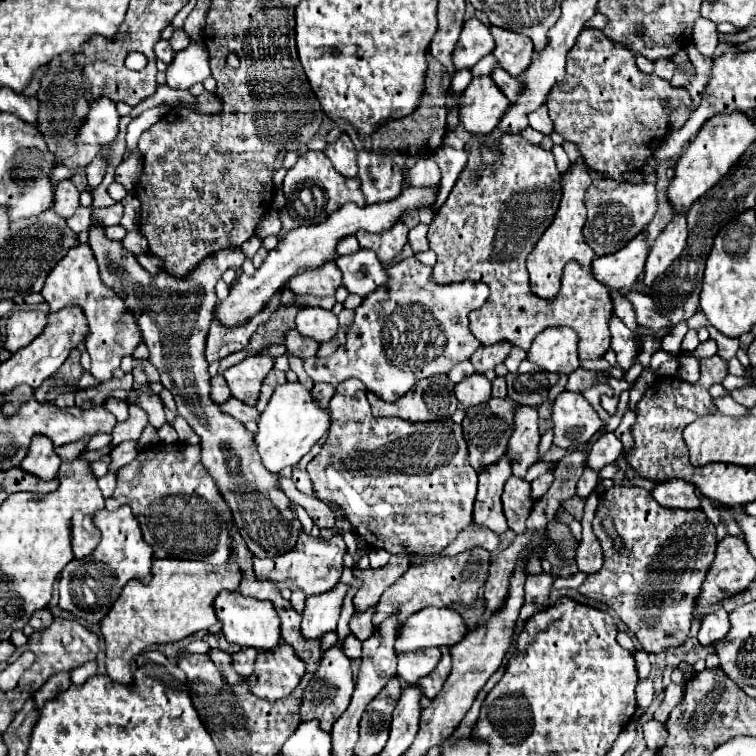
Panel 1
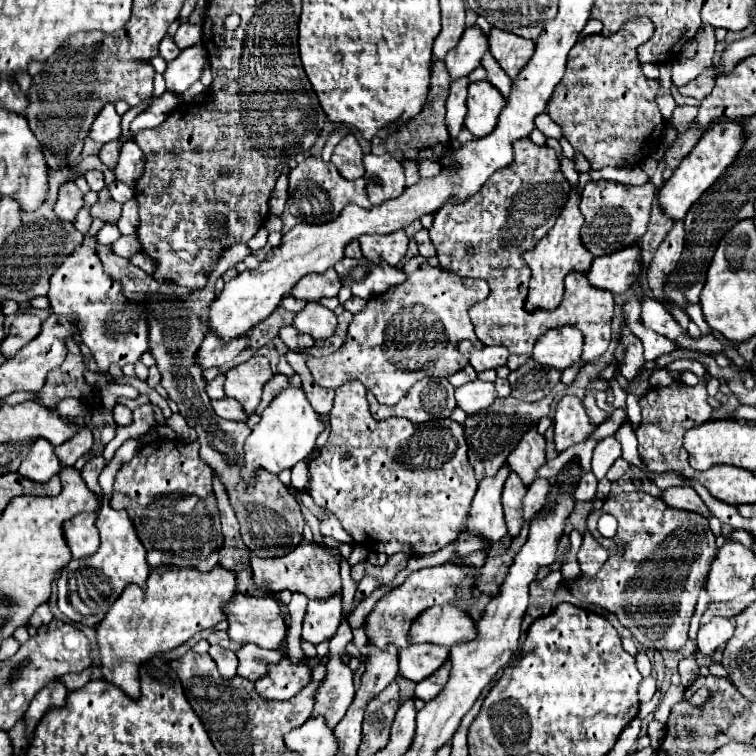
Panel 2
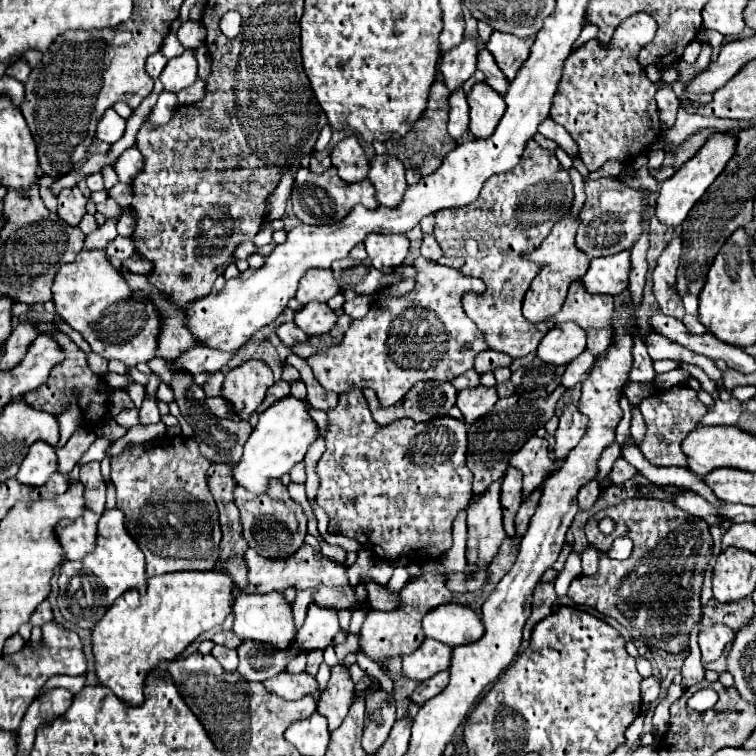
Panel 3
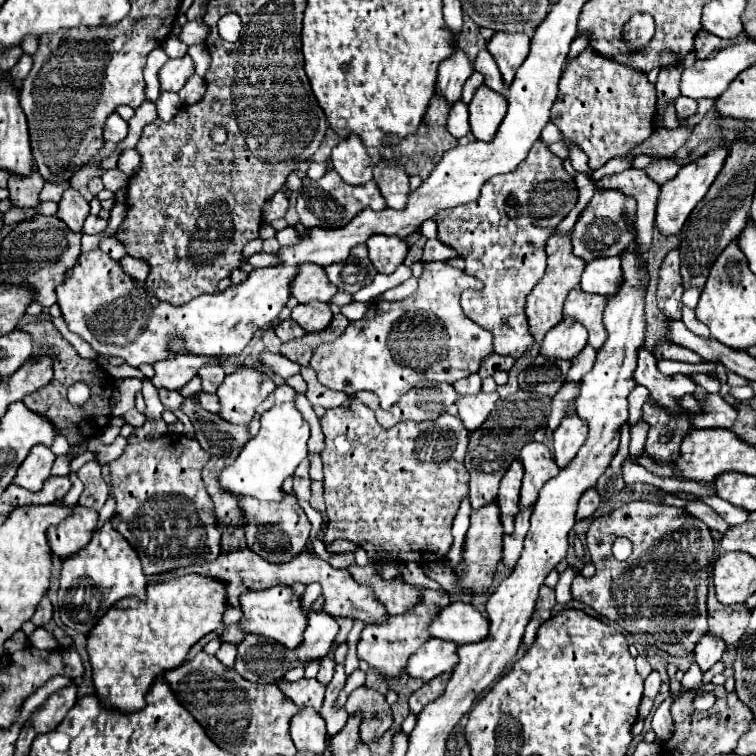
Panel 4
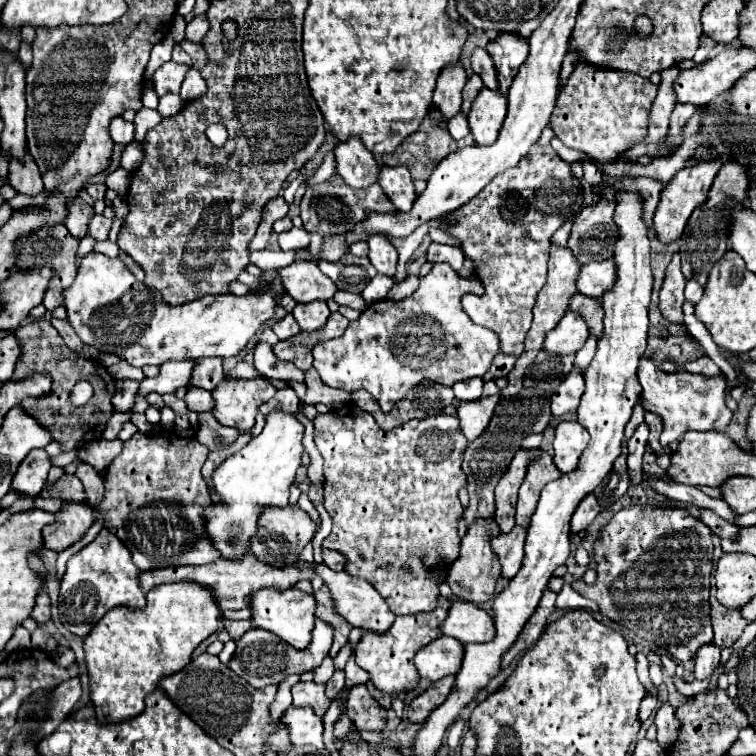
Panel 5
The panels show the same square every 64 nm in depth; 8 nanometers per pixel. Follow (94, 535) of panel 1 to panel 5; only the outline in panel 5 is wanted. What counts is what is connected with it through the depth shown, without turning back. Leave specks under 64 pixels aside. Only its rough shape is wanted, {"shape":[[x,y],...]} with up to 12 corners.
{"shape":[[66,502],[42,530],[44,546],[62,552],[94,524],[94,508]]}

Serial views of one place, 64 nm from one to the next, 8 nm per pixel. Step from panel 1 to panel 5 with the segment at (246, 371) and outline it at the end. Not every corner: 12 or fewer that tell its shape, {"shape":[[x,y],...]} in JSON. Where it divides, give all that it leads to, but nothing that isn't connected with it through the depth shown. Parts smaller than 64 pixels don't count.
{"shape":[[224,378],[212,414],[250,430],[258,406],[274,396],[268,378]]}

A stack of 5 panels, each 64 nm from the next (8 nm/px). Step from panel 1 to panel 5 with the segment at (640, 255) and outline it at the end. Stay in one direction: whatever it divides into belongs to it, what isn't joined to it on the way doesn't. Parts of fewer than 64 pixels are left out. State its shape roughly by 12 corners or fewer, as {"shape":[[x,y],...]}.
{"shape":[[610,258],[584,264],[576,288],[584,296],[602,298],[616,284]]}

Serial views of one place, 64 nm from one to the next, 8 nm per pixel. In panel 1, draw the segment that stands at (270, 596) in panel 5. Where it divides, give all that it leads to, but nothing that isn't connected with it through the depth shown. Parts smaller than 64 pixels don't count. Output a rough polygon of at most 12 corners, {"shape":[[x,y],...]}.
{"shape":[[218,594],[224,638],[270,650],[280,642],[272,602]]}

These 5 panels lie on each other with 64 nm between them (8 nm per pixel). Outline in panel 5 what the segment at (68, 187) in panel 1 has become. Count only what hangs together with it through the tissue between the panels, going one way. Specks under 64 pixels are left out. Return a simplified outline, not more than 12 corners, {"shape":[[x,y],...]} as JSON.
{"shape":[[76,198],[68,206],[64,226],[74,238],[84,238],[88,220],[90,204]]}

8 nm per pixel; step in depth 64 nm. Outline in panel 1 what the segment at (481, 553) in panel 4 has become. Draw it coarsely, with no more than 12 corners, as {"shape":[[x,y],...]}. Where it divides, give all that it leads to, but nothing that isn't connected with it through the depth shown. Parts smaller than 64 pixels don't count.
{"shape":[[508,454],[480,470],[474,522],[502,534],[502,486],[512,476]]}

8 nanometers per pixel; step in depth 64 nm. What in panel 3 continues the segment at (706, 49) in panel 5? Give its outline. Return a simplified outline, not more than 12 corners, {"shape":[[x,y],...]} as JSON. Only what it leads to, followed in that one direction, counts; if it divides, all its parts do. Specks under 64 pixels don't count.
{"shape":[[704,30],[696,37],[713,48],[722,46],[724,36],[715,30]]}

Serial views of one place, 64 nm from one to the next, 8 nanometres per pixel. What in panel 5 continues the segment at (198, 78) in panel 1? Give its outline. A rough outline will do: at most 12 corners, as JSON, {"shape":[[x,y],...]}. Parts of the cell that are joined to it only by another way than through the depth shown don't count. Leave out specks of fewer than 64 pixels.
{"shape":[[172,62],[154,72],[158,96],[180,92],[190,66]]}

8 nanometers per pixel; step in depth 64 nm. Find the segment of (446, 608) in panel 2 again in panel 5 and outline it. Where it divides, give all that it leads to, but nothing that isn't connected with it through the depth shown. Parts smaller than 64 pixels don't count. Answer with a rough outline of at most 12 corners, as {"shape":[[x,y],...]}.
{"shape":[[452,602],[440,624],[462,644],[494,638],[494,620],[476,604]]}

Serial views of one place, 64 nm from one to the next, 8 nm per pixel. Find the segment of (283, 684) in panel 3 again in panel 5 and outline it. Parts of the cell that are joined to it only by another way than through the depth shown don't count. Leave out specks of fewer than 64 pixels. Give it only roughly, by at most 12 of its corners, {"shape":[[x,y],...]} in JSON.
{"shape":[[312,682],[292,686],[294,706],[310,706],[324,716],[330,702],[324,686]]}

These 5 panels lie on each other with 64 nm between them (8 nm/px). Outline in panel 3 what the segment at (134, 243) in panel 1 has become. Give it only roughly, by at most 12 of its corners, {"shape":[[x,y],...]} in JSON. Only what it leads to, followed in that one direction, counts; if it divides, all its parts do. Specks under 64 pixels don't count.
{"shape":[[116,236],[106,254],[112,262],[124,262],[134,254],[130,236]]}

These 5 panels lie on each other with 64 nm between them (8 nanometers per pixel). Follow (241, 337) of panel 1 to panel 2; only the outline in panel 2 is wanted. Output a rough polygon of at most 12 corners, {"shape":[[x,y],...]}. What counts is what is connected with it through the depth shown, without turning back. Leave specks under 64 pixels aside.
{"shape":[[206,334],[196,362],[202,368],[220,368],[248,346],[248,334],[236,342],[220,342]]}

